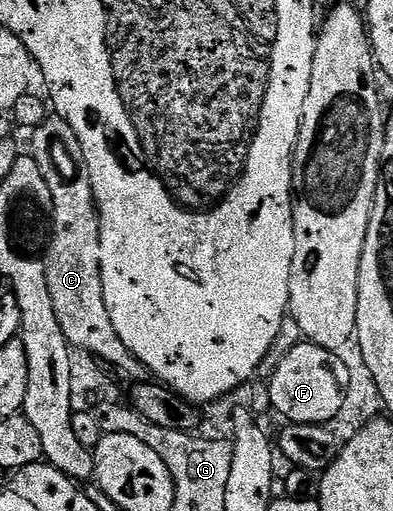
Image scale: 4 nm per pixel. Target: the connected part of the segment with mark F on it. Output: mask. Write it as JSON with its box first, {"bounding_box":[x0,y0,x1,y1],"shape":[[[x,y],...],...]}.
{"bounding_box":[269,341,349,424],"shape":[[[299,341],[279,359],[275,372],[269,378],[270,406],[279,415],[284,415],[287,423],[330,424],[338,420],[341,413],[343,391],[349,381],[345,364],[333,351],[319,347],[316,343]]]}

